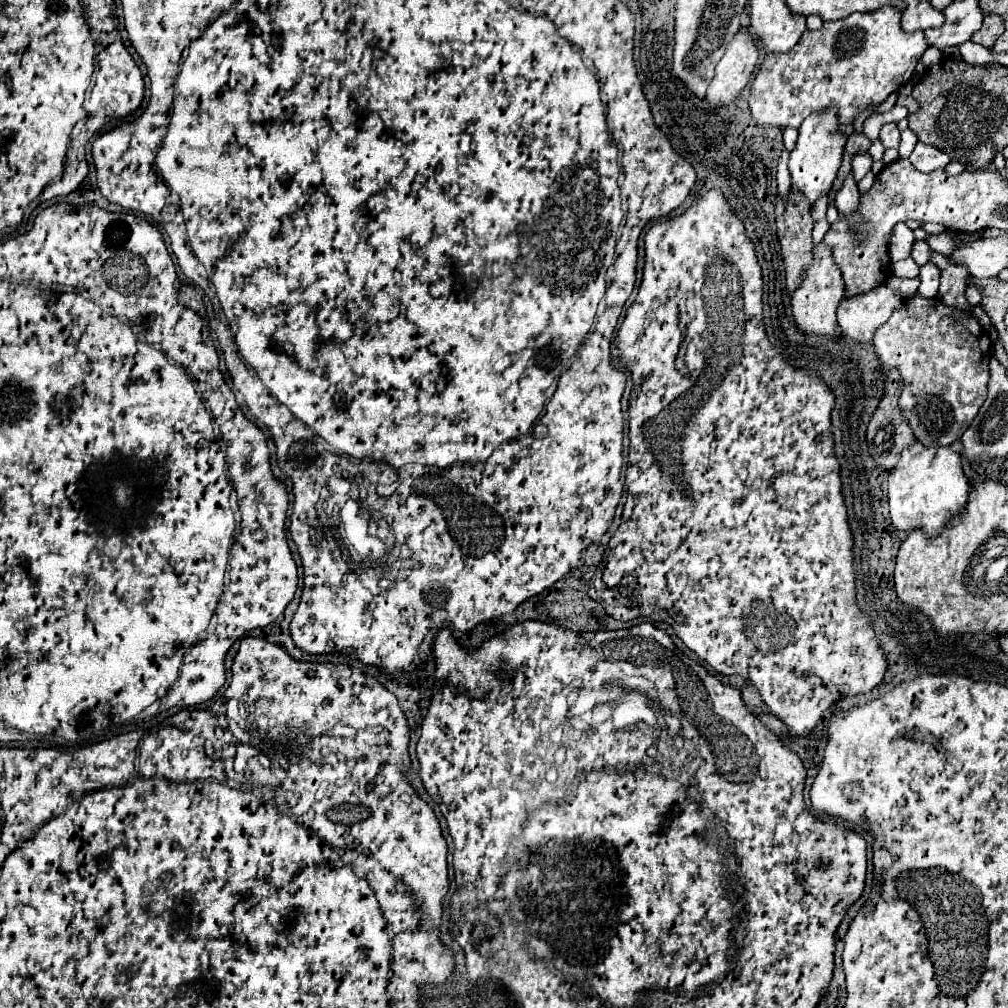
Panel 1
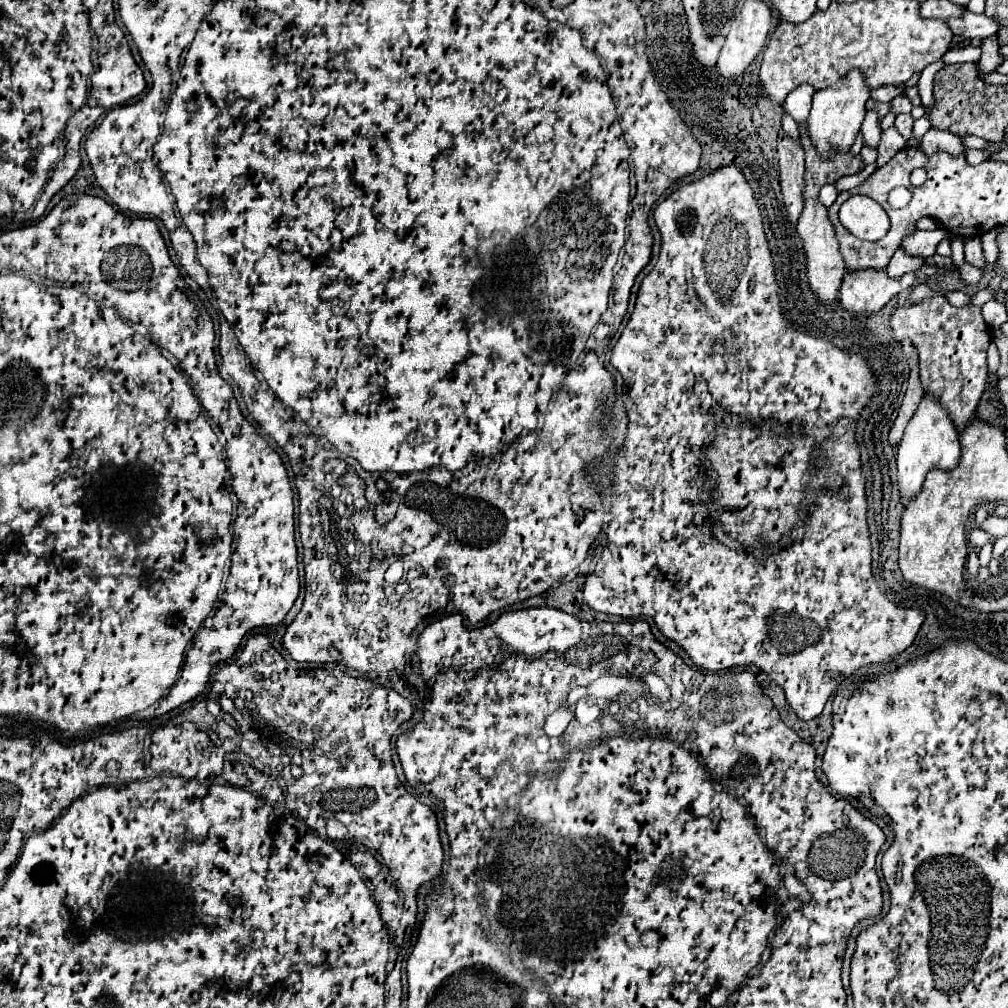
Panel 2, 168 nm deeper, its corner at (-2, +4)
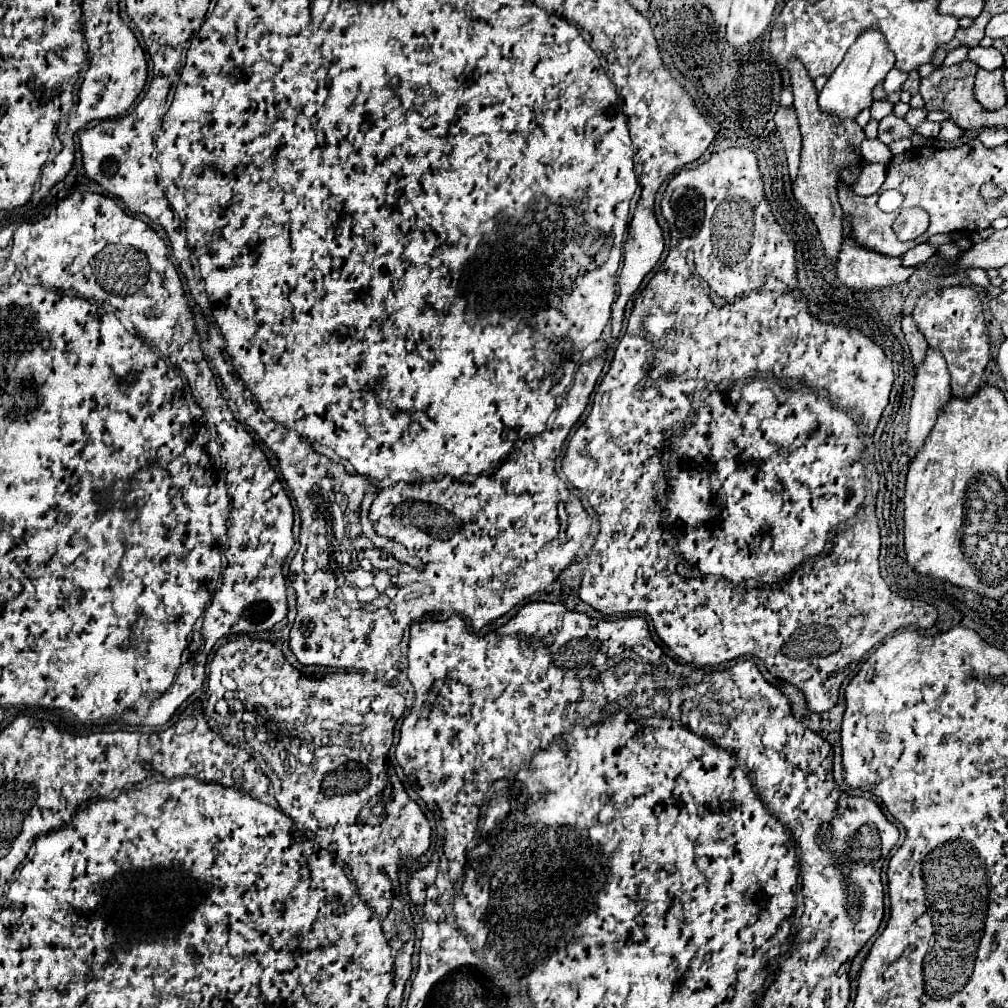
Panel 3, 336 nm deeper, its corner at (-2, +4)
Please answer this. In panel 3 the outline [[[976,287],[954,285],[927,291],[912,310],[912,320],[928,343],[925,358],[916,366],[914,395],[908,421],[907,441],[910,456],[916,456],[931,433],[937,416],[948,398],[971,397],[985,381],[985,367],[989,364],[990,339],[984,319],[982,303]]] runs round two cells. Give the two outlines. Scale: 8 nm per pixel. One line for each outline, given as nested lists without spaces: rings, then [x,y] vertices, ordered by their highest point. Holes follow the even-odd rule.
[[[954,285],[927,291],[912,310],[912,320],[916,321],[928,346],[943,355],[954,397],[971,397],[985,381],[984,371],[990,361],[990,339],[982,303],[976,291],[973,285]]]
[[[928,346],[923,362],[916,366],[914,378],[914,395],[907,430],[908,450],[910,450],[911,457],[916,456],[919,449],[922,448],[926,437],[931,433],[931,429],[937,421],[937,416],[939,416],[951,395],[950,373],[943,355],[937,349]]]

